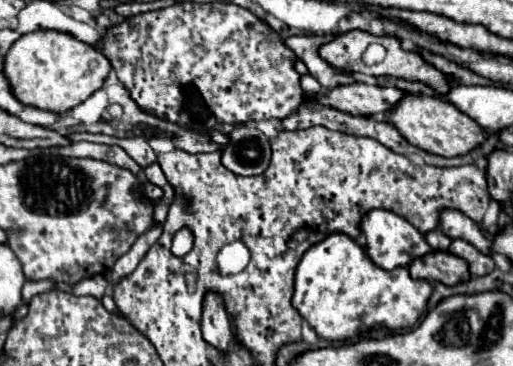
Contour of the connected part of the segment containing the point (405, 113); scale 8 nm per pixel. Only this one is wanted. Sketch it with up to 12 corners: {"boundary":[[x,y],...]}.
{"boundary":[[404,91],[388,121],[410,145],[464,155],[484,131],[452,103]]}

